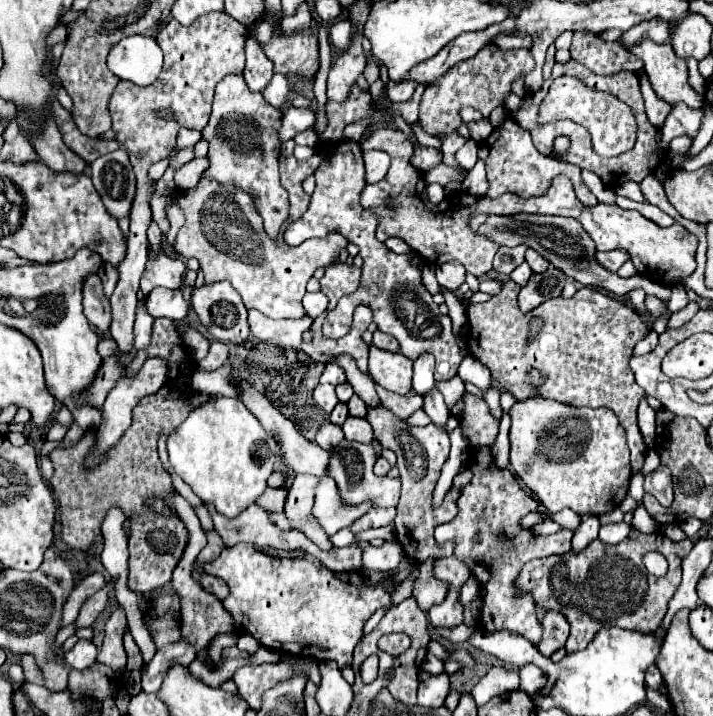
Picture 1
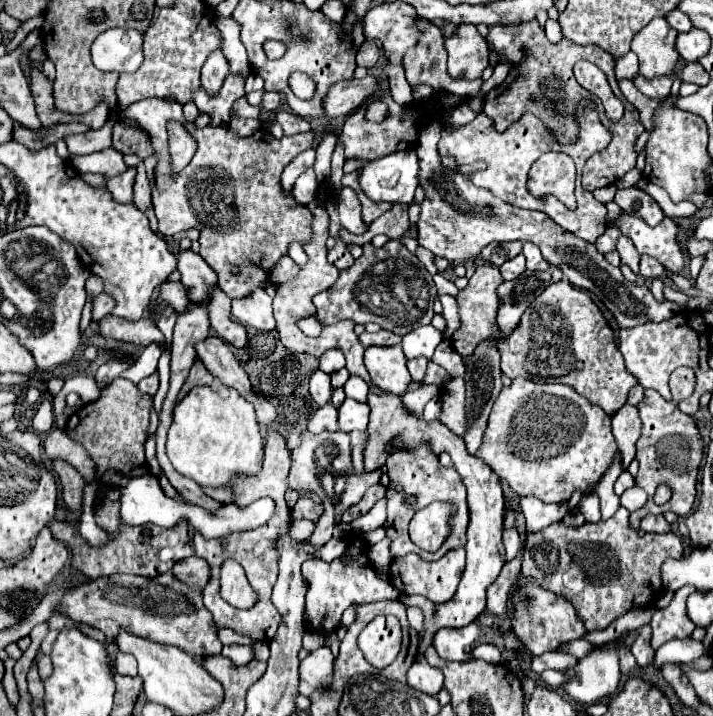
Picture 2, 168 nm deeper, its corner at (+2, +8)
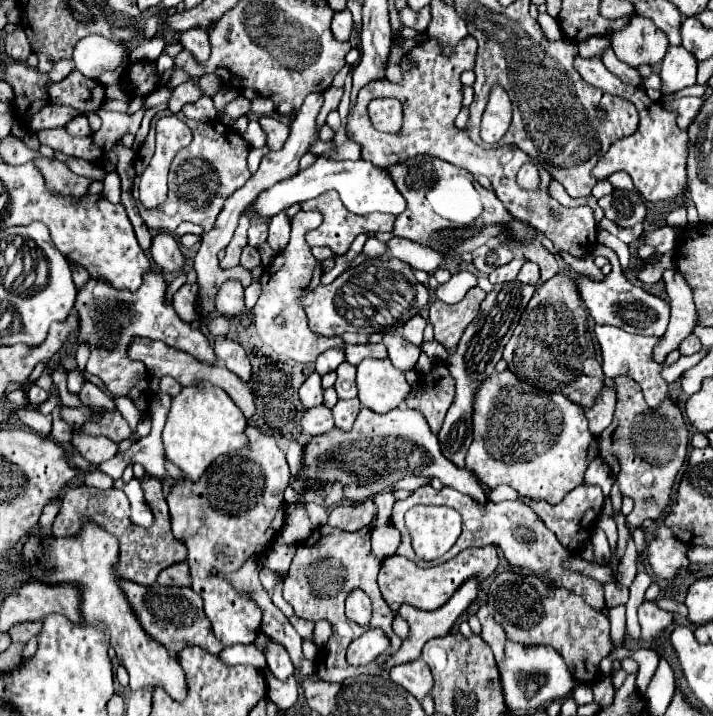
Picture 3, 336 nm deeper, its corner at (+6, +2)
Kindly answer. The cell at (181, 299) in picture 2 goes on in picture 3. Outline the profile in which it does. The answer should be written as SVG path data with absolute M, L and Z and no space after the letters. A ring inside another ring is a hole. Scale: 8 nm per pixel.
M187 283L173 295L173 309L187 323L199 319L195 311L195 297L197 297L197 285L187 285Z

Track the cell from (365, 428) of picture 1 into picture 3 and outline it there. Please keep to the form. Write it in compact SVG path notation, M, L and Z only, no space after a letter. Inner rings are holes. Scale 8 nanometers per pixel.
M349 399L349 401L337 401L337 405L333 407L333 419L335 419L335 427L341 431L349 431L355 423L355 415L359 415L361 403L359 399Z

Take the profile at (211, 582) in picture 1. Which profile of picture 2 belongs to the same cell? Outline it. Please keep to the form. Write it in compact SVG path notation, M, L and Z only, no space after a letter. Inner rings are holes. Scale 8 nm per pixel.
M193 555L193 557L187 557L179 563L175 563L171 573L183 583L197 585L203 589L203 585L207 585L207 577L209 577L209 565L207 565L207 561Z

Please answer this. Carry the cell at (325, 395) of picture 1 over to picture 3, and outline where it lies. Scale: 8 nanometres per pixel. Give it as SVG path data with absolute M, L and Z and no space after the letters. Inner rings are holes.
M311 373L307 377L307 381L299 389L299 397L301 397L301 403L305 405L305 409L311 409L315 405L323 405L323 387L321 387L319 373Z

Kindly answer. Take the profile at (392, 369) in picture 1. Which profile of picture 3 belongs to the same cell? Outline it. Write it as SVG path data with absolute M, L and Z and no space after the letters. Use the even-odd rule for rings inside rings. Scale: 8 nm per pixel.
M365 359L357 365L357 389L359 389L359 401L363 407L369 407L377 413L387 413L403 403L403 399L409 395L411 385L407 383L405 375L391 367L389 359Z

